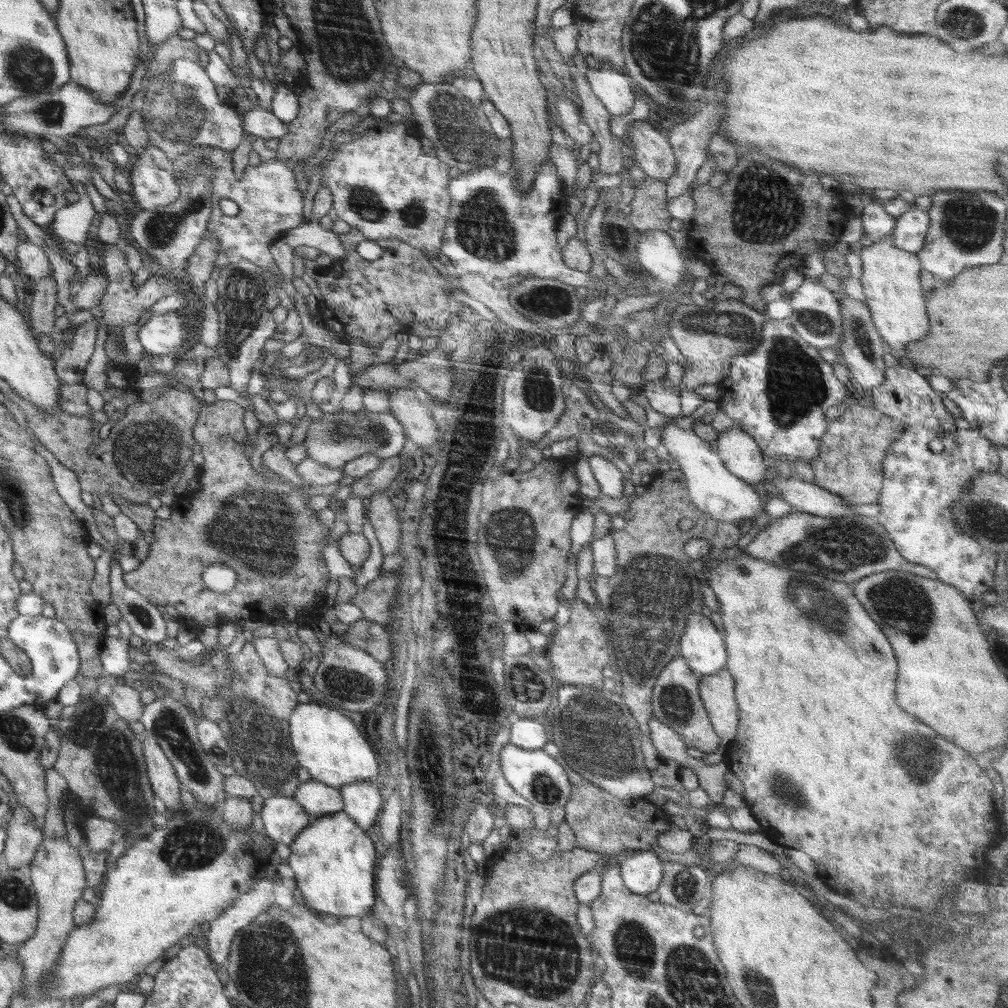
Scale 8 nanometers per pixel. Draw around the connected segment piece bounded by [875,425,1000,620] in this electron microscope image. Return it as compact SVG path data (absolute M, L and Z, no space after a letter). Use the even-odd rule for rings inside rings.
M922 425L906 427L902 436L892 442L892 446L886 450L883 461L885 481L878 503L880 512L875 517L890 534L890 540L896 544L896 550L914 564L922 564L934 570L938 574L938 580L947 585L954 586L962 592L965 598L972 604L976 618L980 620L982 609L987 607L981 601L981 595L993 591L994 569L996 569L996 552L990 552L982 548L976 540L966 537L955 524L952 516L952 505L954 505L961 494L965 494L969 482L977 478L983 472L998 472L1000 466L998 448L986 437L983 437L974 429L956 429L952 432L936 432ZM940 438L944 449L942 452L934 453L929 447L931 440Z

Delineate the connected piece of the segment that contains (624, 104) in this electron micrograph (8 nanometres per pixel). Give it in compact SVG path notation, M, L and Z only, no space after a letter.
M603 66L598 71L589 70L587 79L592 91L611 115L624 116L634 108L636 94L632 89L633 82L626 74Z

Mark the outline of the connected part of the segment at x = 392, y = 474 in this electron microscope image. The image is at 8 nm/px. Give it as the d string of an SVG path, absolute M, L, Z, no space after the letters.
M398 455L382 460L381 466L377 470L354 481L351 485L351 495L370 498L379 491L385 491L397 478L401 469L402 462Z

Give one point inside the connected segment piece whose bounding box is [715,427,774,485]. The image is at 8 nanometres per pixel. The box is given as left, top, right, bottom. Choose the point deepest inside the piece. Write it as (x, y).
(740, 453)

